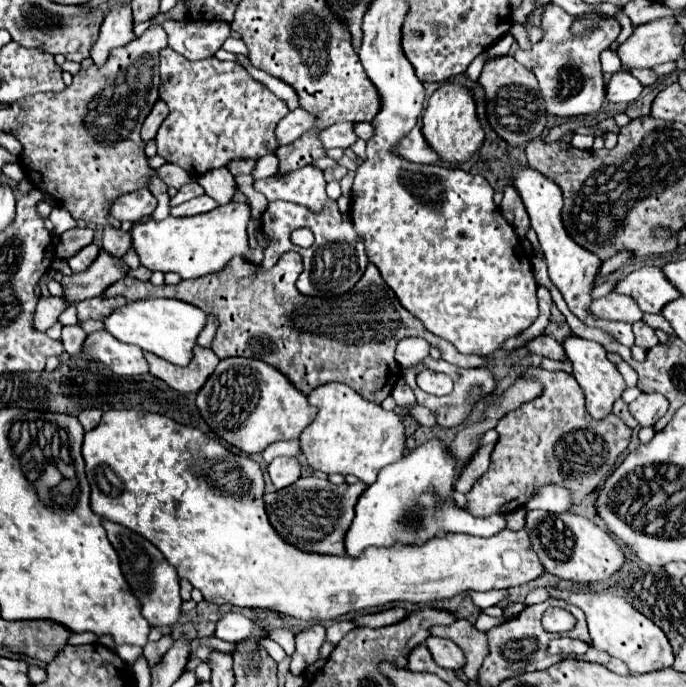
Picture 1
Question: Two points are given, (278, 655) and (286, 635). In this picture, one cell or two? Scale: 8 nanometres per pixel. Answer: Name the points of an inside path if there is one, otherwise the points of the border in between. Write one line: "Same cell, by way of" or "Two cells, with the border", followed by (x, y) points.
Two cells, with the border (266, 636), (268, 639), (278, 643), (286, 651), (287, 655)

